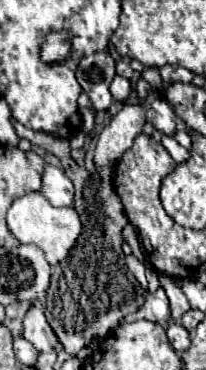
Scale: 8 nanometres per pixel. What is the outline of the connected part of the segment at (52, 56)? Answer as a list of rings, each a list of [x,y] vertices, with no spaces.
[[[52,32],[46,36],[46,40],[42,44],[40,58],[46,64],[60,62],[68,56],[68,52],[70,52],[70,36],[66,32]]]

